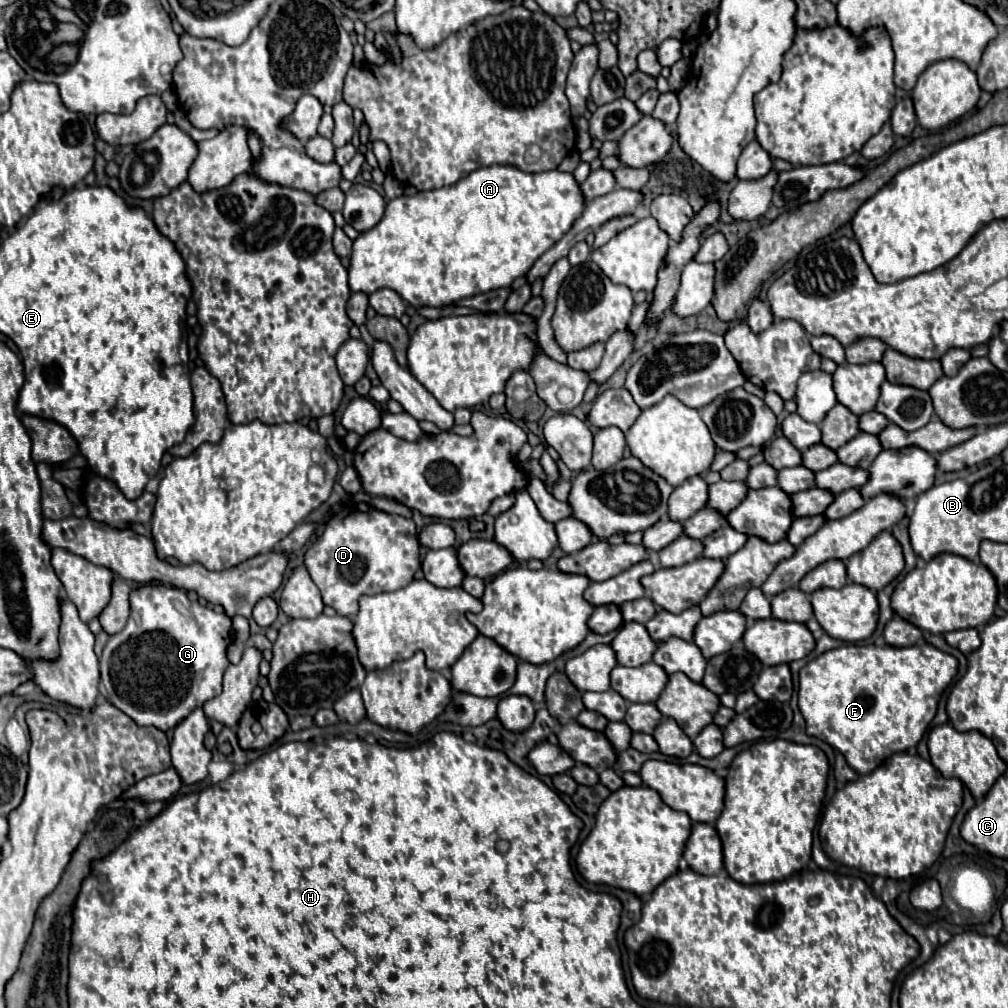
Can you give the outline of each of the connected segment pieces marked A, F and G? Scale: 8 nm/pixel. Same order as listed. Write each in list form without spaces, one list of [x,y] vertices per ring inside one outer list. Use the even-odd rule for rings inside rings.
[[[487,166],[487,168],[479,168],[475,172],[471,172],[469,176],[465,176],[463,180],[459,180],[457,184],[449,186],[449,188],[437,188],[437,190],[429,190],[429,192],[417,192],[413,196],[399,196],[387,202],[385,206],[385,214],[381,218],[381,222],[377,226],[373,226],[371,230],[359,232],[359,236],[353,240],[353,252],[351,252],[351,264],[347,268],[349,272],[349,288],[351,292],[363,292],[363,294],[373,294],[381,288],[391,288],[395,290],[405,302],[409,302],[411,306],[445,306],[445,304],[453,304],[459,302],[463,298],[481,294],[481,292],[489,292],[489,290],[497,290],[503,286],[511,286],[515,278],[527,274],[527,270],[535,264],[535,260],[549,250],[569,228],[571,224],[581,216],[583,212],[583,198],[581,198],[581,190],[579,184],[575,182],[575,178],[567,172],[559,172],[559,170],[549,170],[549,172],[539,172],[539,174],[527,174],[521,172],[515,166]]]
[[[845,644],[813,658],[799,670],[799,710],[807,722],[809,736],[817,736],[837,748],[855,772],[869,774],[891,754],[917,746],[929,722],[935,718],[941,694],[955,676],[957,660],[931,644],[907,648]]]
[[[143,584],[143,586],[137,586],[135,590],[131,590],[131,614],[129,614],[129,620],[127,620],[127,626],[115,634],[115,636],[109,636],[109,642],[99,658],[99,664],[101,664],[101,682],[103,682],[103,688],[107,692],[107,698],[113,706],[117,706],[121,712],[125,712],[127,716],[131,716],[139,726],[155,726],[163,732],[175,728],[181,720],[185,720],[195,708],[203,706],[207,700],[213,700],[221,694],[221,678],[223,678],[223,672],[227,670],[229,666],[229,658],[227,658],[227,646],[233,642],[233,634],[231,634],[231,618],[225,614],[225,612],[215,612],[213,608],[207,608],[207,606],[201,606],[199,602],[191,602],[187,598],[187,592],[181,590],[181,588],[175,588],[175,586],[165,586],[165,584]]]

